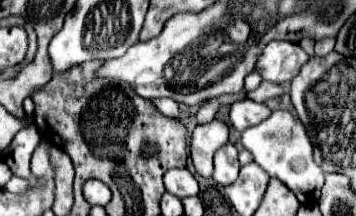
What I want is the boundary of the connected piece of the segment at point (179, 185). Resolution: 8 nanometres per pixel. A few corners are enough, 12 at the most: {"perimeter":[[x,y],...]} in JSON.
{"perimeter":[[184,169],[164,175],[166,191],[176,197],[198,195],[198,181]]}

